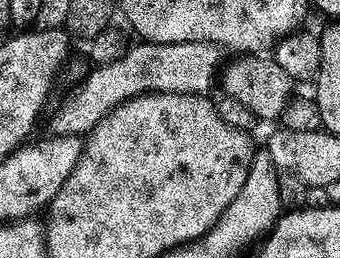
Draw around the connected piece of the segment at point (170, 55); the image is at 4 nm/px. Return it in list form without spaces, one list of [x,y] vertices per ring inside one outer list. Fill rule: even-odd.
[[[146,40],[138,43],[140,46],[128,45],[124,49],[122,56],[112,62],[107,62],[103,66],[95,66],[92,74],[84,80],[83,86],[79,86],[63,103],[59,106],[59,111],[51,118],[52,135],[73,134],[84,135],[99,123],[114,106],[129,98],[136,98],[140,94],[148,92],[160,92],[169,94],[202,94],[208,93],[207,88],[211,84],[211,76],[216,75],[217,66],[221,54],[220,47],[210,42],[149,42]]]

